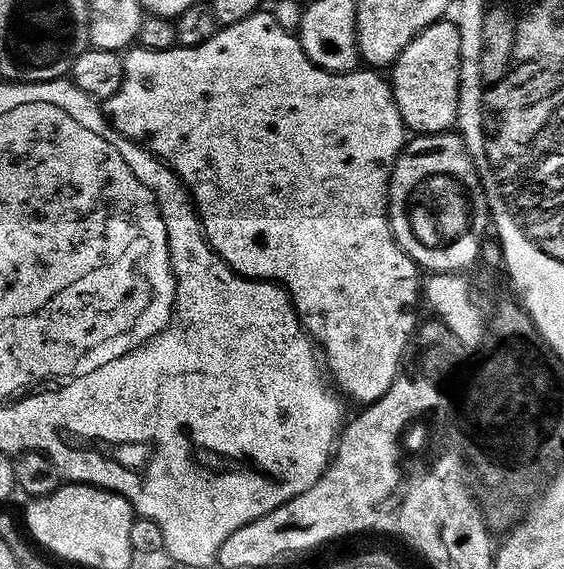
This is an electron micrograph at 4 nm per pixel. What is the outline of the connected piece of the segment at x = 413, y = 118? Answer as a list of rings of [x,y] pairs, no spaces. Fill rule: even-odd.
[[[445,18],[429,24],[402,50],[402,54],[390,66],[392,97],[398,106],[398,114],[404,120],[405,129],[416,134],[447,132],[456,124],[456,111],[460,101],[460,26]]]

